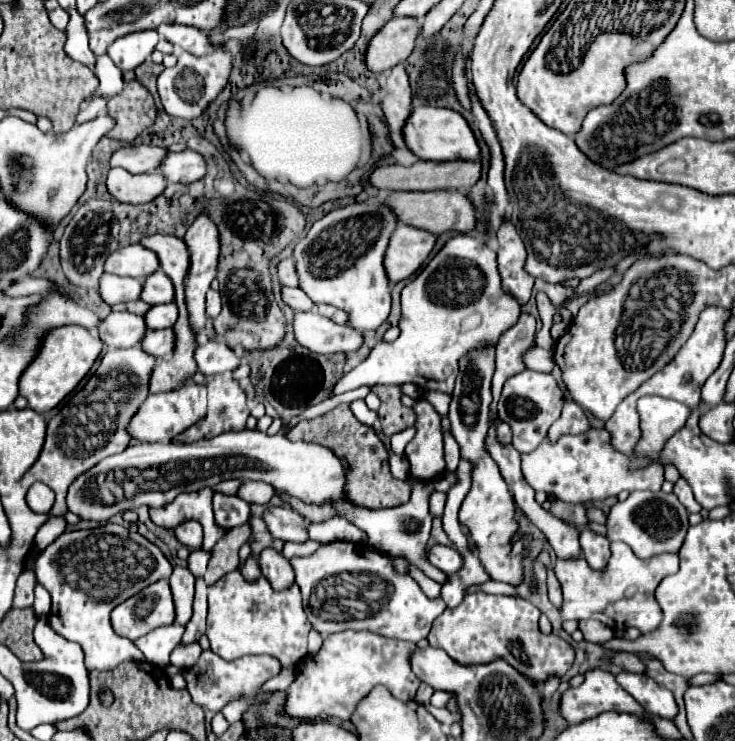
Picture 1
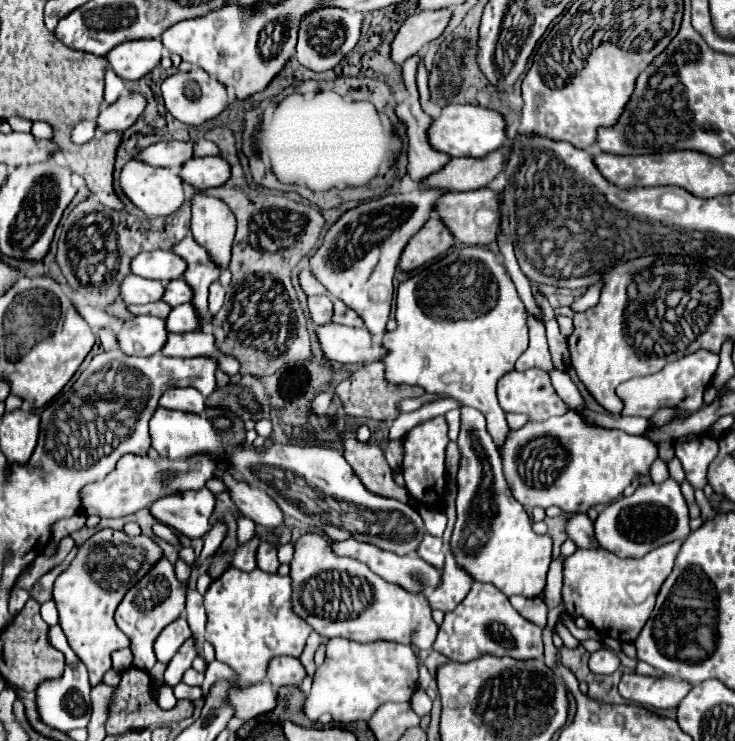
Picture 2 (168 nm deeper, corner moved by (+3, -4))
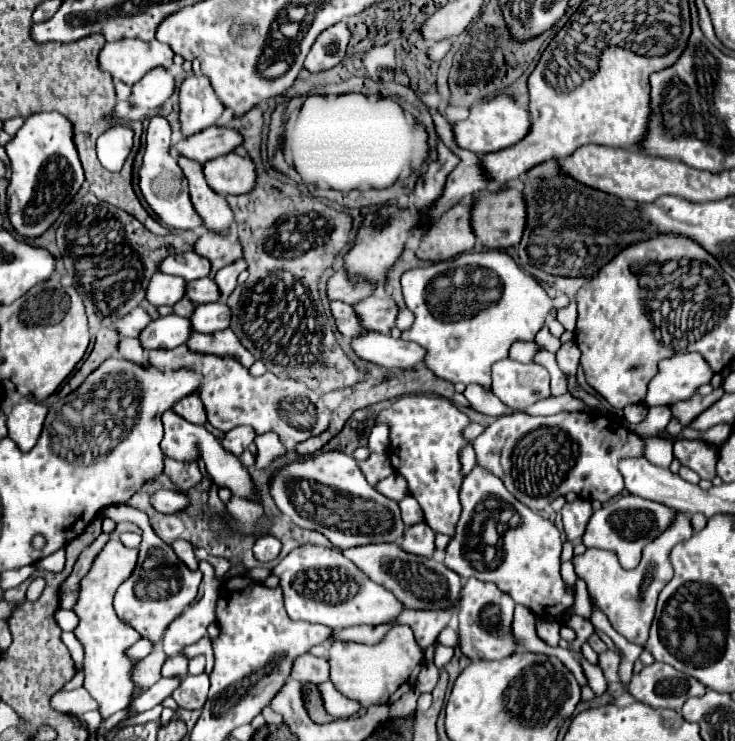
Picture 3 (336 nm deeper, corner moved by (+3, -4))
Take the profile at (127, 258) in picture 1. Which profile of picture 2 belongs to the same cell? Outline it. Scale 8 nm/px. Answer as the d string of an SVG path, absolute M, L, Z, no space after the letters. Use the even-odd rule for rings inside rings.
M154 250L154 252L142 252L132 260L132 274L138 274L142 278L152 280L176 280L184 276L188 264L174 252L166 250Z

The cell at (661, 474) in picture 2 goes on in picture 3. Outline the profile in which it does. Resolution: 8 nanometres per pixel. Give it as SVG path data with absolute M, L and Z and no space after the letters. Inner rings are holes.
M646 438L646 456L650 464L658 464L662 468L668 468L674 460L672 456L672 442L666 438Z

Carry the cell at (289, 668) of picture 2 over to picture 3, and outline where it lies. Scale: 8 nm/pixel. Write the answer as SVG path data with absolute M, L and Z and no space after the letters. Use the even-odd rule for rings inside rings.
M302 654L298 660L294 660L294 668L290 678L310 682L310 684L320 684L328 680L328 660L326 658L316 658L312 654Z

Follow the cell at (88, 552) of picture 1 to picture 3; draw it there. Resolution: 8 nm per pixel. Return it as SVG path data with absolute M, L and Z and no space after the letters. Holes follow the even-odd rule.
M114 538L108 540L108 544L94 558L94 564L90 566L88 574L80 580L80 594L72 608L78 616L78 626L74 628L74 634L84 648L84 688L100 704L102 720L106 720L118 710L128 708L130 694L134 690L130 680L132 662L124 658L124 650L138 642L140 634L132 626L126 626L122 620L118 620L112 608L112 600L118 586L134 570L136 562L138 562L136 548L126 548L120 540Z

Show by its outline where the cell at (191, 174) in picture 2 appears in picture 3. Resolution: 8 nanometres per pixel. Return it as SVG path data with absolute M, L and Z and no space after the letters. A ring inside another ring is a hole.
M238 154L218 156L204 164L208 186L218 194L246 194L254 188L254 164Z

